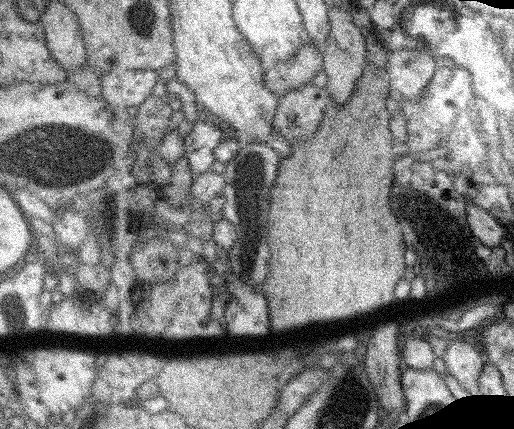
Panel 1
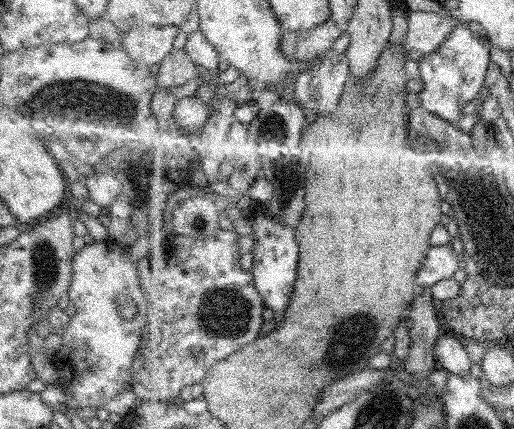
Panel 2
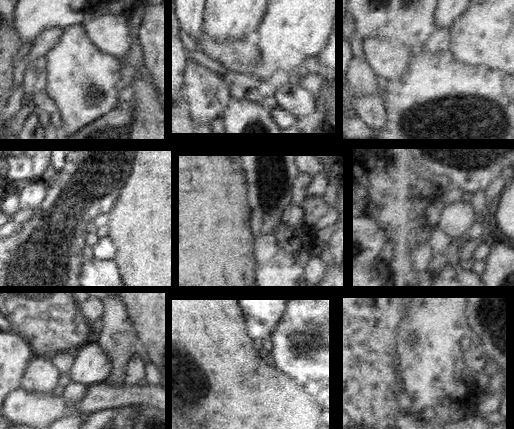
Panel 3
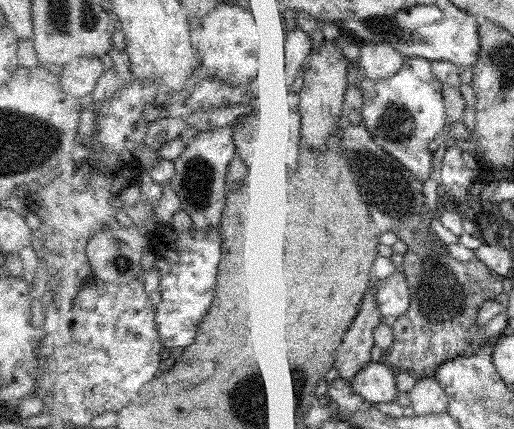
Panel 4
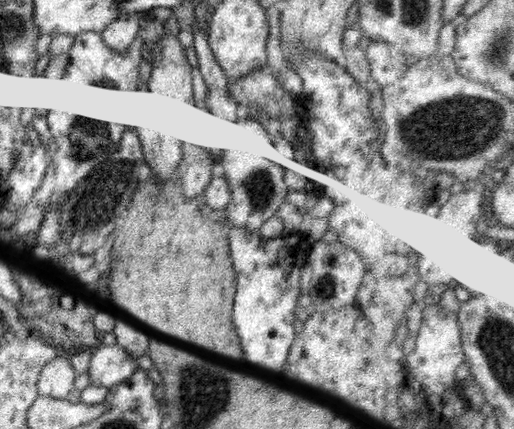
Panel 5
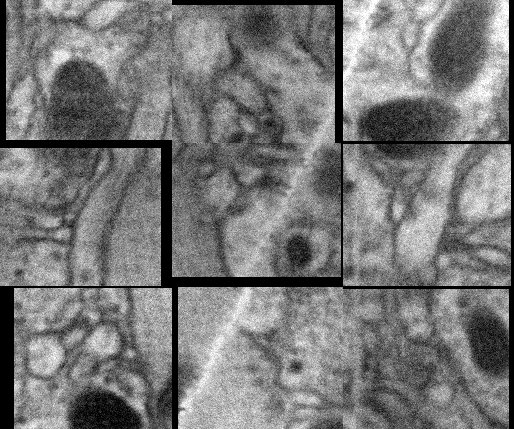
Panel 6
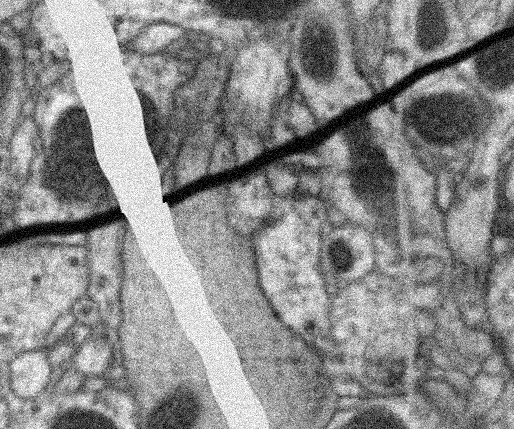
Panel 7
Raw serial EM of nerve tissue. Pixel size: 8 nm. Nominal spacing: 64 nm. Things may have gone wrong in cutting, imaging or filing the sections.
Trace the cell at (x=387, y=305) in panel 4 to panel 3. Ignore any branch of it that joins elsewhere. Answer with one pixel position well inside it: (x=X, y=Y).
(x=100, y=277)

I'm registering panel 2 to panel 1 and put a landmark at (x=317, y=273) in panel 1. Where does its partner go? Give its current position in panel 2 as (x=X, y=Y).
(x=350, y=223)

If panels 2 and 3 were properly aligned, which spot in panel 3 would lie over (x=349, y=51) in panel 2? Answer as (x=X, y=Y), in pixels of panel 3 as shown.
(x=181, y=53)

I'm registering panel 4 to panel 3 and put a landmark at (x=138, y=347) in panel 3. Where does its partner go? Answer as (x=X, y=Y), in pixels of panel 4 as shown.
(x=333, y=366)

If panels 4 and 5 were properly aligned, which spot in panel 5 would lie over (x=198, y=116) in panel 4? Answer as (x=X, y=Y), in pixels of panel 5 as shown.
(x=264, y=107)

